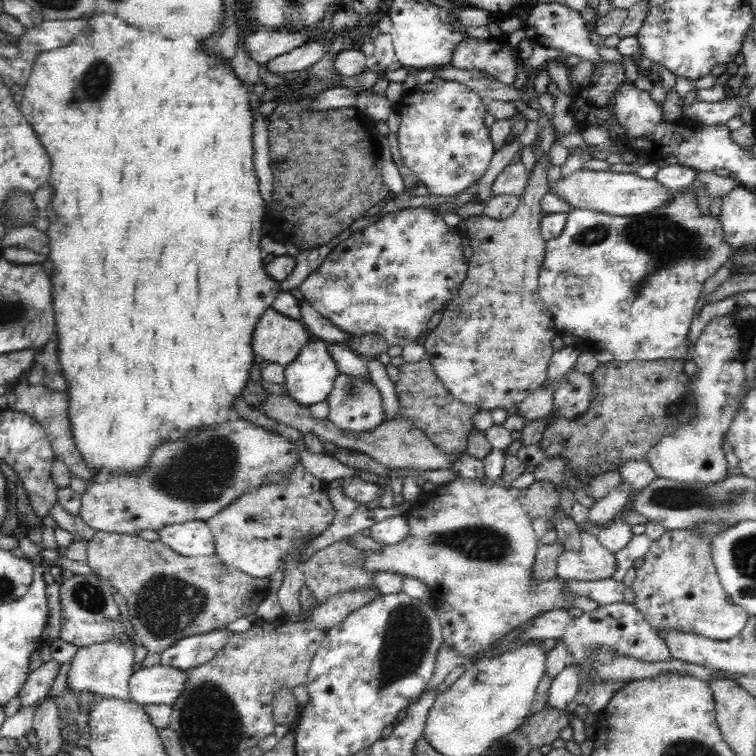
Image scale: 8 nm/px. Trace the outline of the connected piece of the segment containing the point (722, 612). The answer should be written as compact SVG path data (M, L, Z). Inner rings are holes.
M665 530L651 542L635 572L631 586L633 605L660 634L679 630L726 641L740 634L747 625L750 615L731 601L720 584L711 559L710 540L693 534L693 530Z

